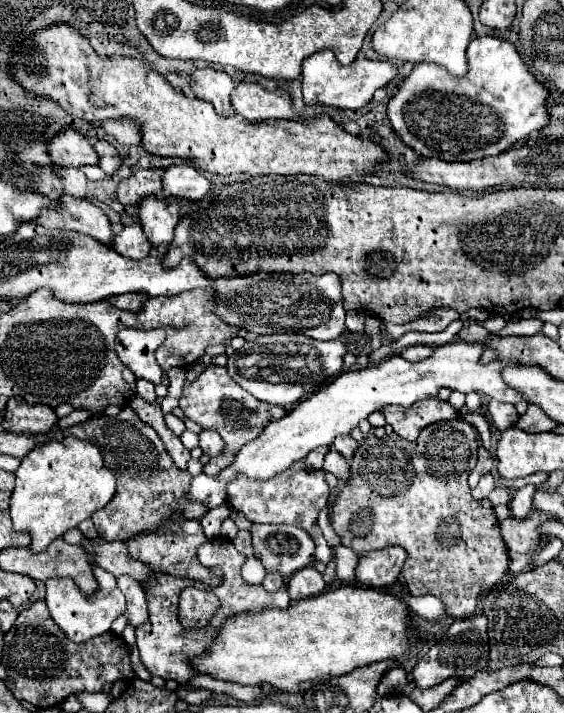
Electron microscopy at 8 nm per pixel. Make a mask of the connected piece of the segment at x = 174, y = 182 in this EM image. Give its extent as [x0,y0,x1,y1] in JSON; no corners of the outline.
[162,164,210,200]

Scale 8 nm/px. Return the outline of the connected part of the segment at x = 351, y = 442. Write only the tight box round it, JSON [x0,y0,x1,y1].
[332,436,356,460]

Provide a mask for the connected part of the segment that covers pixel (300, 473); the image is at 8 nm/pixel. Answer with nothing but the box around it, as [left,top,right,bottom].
[226,462,332,564]

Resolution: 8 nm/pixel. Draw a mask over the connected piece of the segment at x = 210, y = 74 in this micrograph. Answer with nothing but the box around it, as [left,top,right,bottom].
[190,68,234,116]

